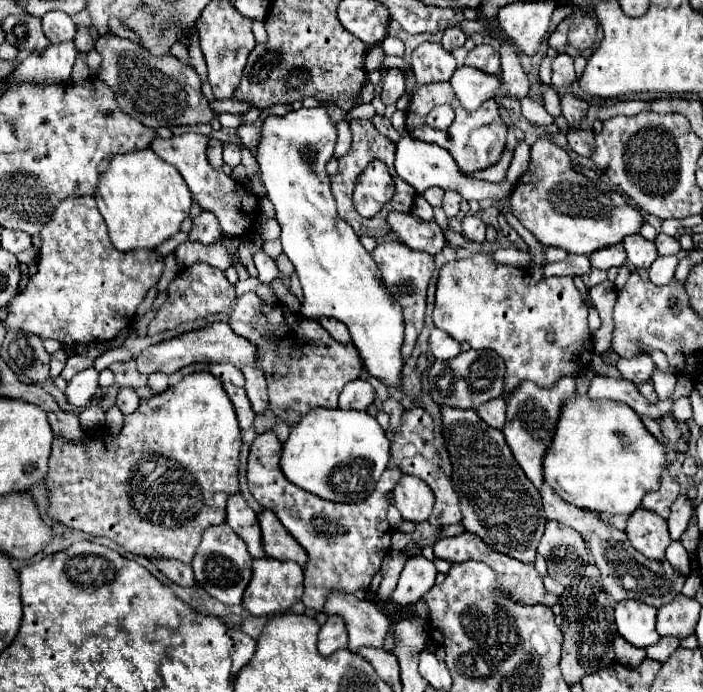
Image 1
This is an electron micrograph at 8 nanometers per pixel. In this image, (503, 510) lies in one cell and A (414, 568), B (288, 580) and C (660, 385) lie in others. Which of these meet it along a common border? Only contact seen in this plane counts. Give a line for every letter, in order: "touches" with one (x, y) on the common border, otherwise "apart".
A: apart
B: apart
C: apart

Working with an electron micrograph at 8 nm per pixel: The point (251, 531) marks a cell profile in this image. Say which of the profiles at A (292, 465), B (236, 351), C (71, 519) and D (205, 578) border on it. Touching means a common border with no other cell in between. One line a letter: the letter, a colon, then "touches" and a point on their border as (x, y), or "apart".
A: apart
B: apart
C: touches (226, 504)
D: touches (241, 538)

